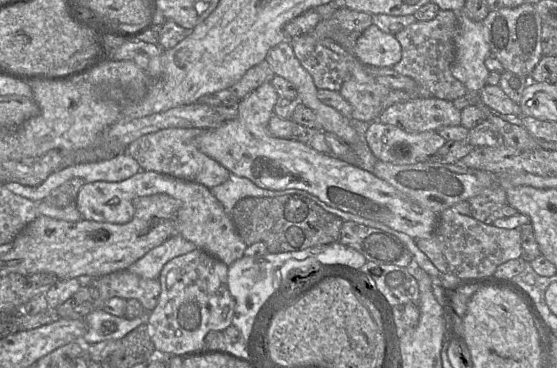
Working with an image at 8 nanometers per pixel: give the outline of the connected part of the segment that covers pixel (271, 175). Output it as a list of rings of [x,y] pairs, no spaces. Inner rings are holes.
[[[271,82],[263,83],[239,102],[238,115],[234,119],[216,128],[203,130],[195,138],[195,145],[230,173],[248,178],[261,188],[302,189],[331,207],[381,222],[414,239],[427,238],[434,232],[440,213],[411,201],[388,182],[331,153],[320,153],[309,144],[271,135],[268,123],[277,100],[278,94]]]

